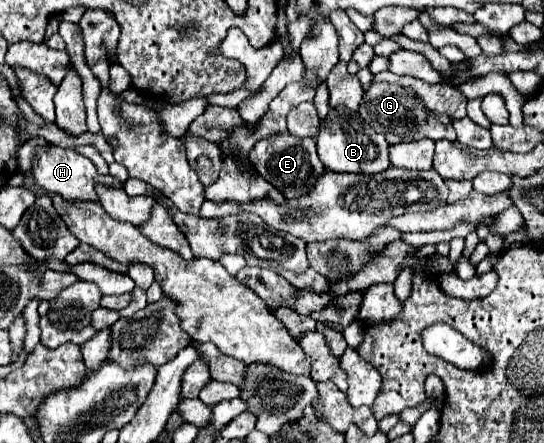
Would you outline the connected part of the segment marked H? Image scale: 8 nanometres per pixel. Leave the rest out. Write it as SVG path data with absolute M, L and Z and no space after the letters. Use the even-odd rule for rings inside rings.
M50 145L46 151L42 151L40 147L34 151L34 165L32 165L32 177L34 181L50 191L50 193L58 193L62 195L66 201L98 201L96 197L96 191L94 191L94 185L96 183L104 183L104 185L116 185L116 187L122 187L122 183L118 179L114 179L112 175L100 175L96 173L96 167L90 159L86 159L84 155L76 153L74 149L62 149L62 147L56 147L56 145Z

